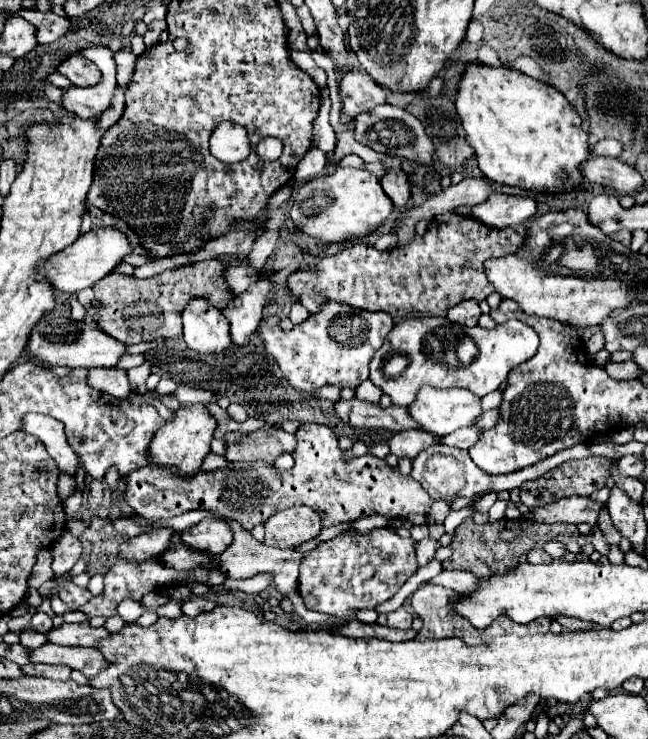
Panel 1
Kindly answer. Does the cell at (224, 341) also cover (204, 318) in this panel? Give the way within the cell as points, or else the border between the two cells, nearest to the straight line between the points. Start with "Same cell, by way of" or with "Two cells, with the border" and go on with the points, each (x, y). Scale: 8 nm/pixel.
Same cell, by way of (215, 328)

